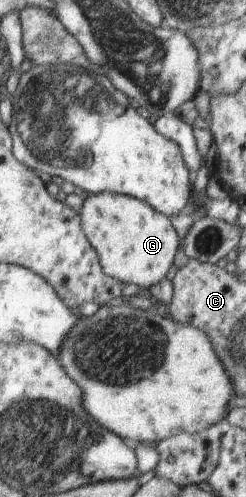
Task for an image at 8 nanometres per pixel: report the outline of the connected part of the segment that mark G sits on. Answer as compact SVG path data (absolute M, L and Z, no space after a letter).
M115 193L89 194L80 211L83 230L98 252L106 275L125 284L136 284L145 290L159 285L174 265L179 249L179 235L169 216L149 203L129 195Z

